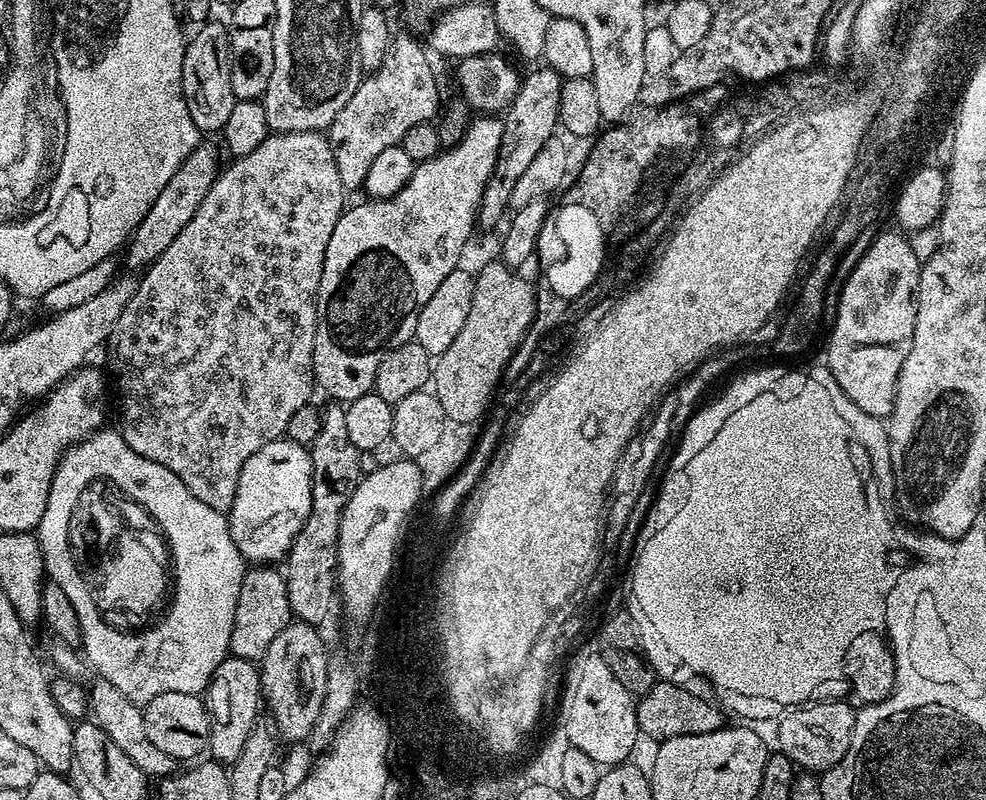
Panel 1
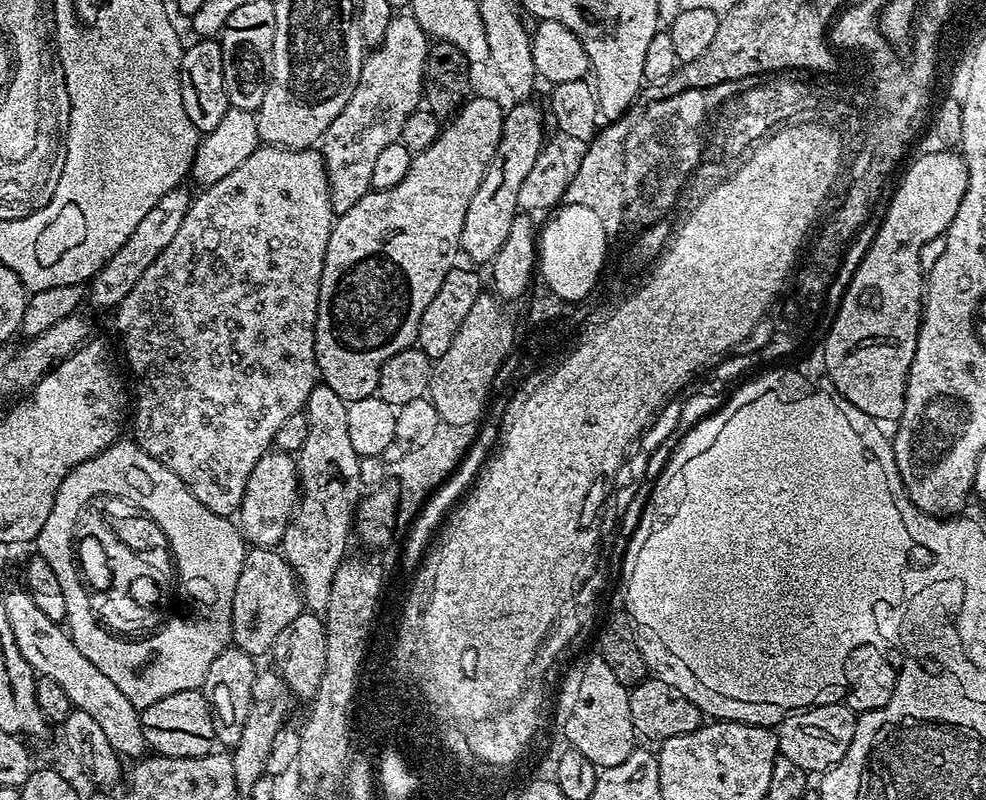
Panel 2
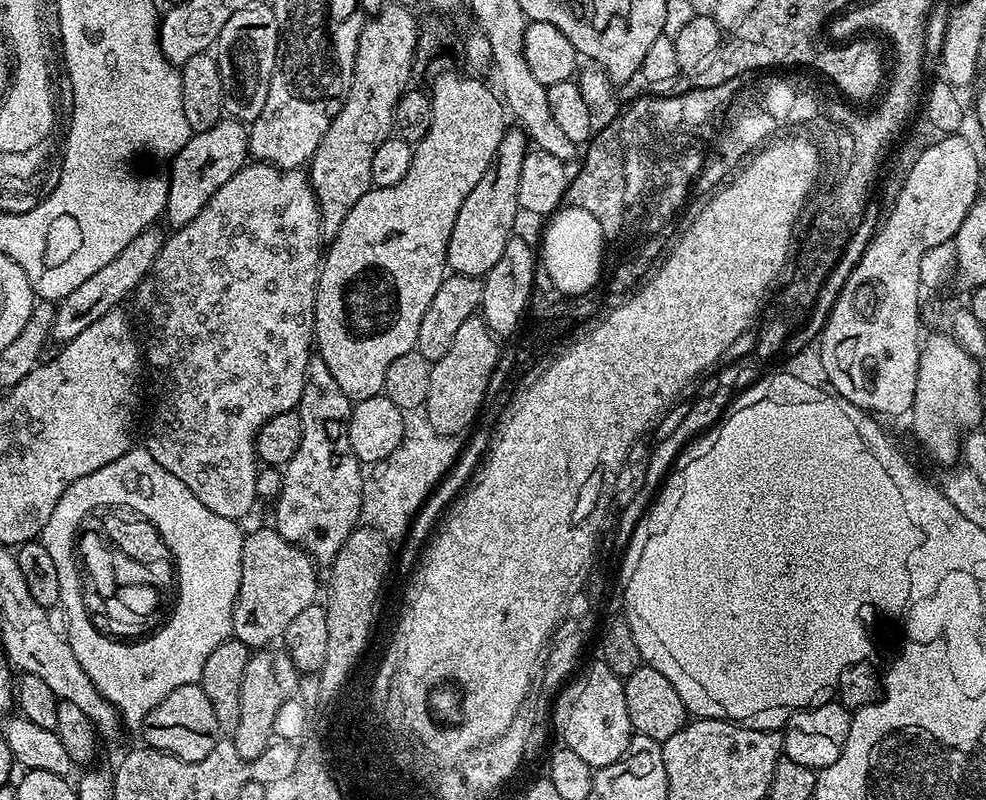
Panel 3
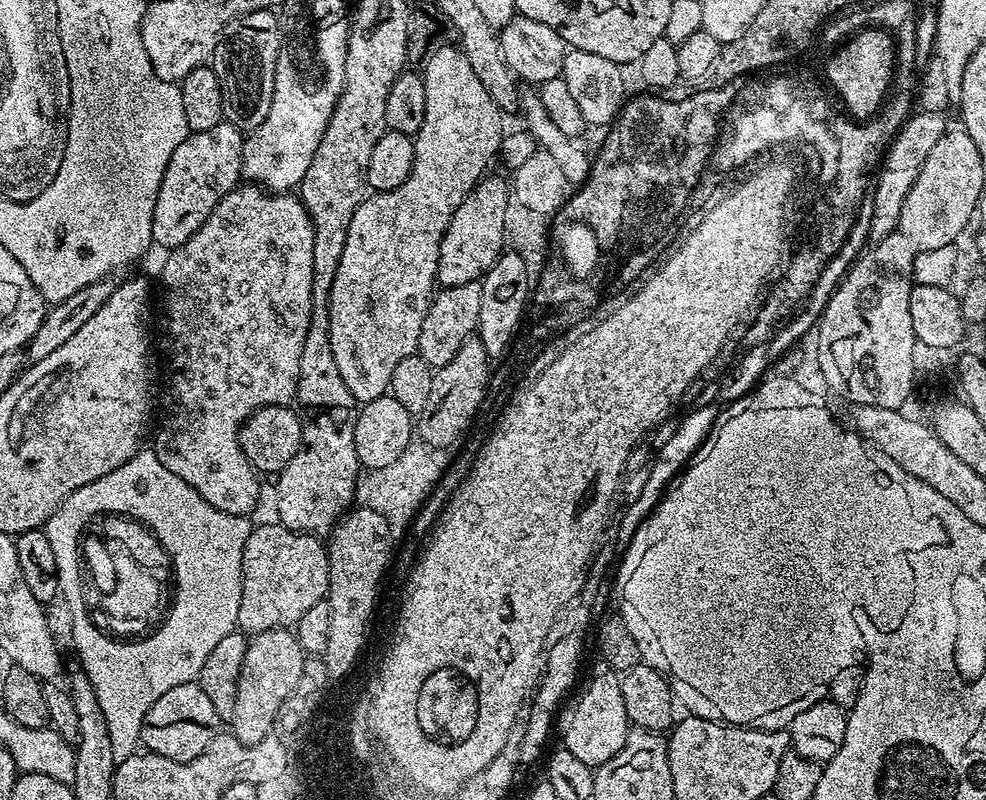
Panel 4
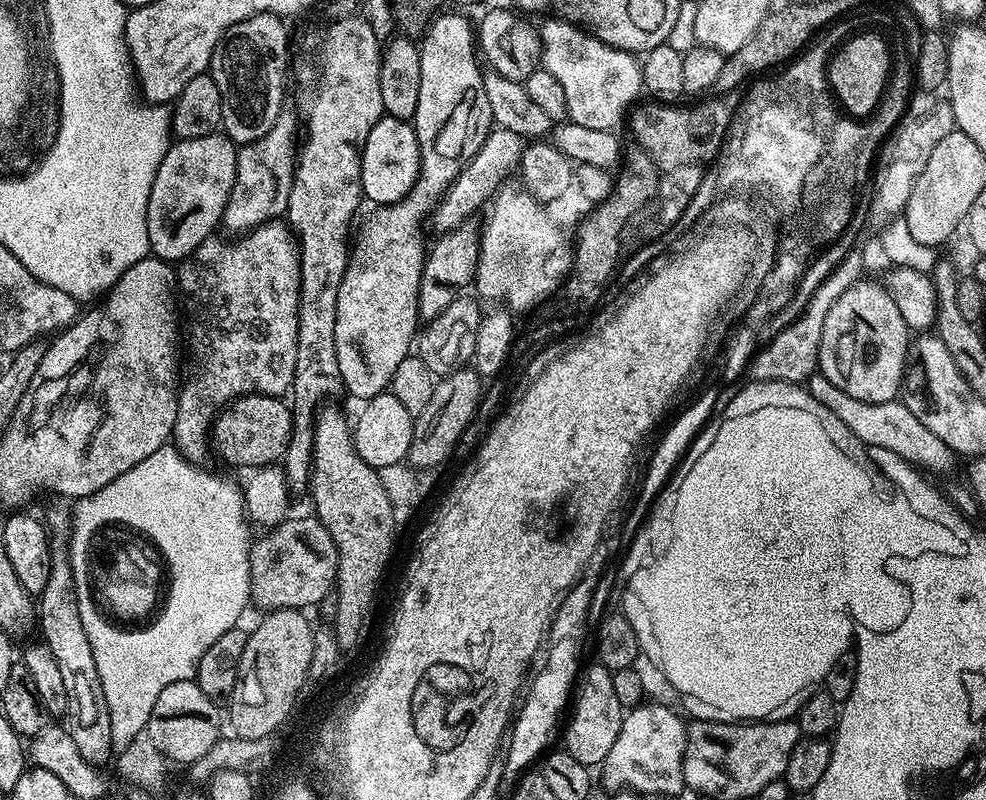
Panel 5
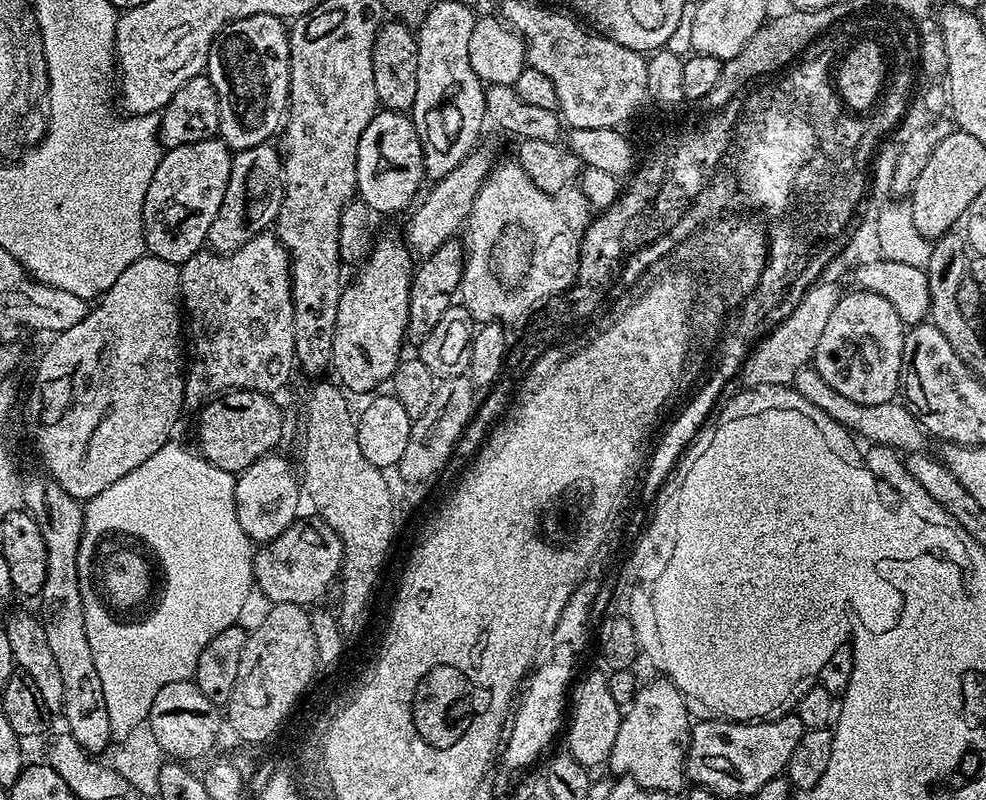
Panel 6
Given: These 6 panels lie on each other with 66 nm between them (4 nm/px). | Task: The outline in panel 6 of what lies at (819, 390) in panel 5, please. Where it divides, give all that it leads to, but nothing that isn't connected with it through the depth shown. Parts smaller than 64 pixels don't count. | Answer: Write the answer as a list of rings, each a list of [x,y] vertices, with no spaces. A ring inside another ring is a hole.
[[[812,366],[798,370],[794,387],[798,394],[802,394],[810,402],[814,402],[814,406],[818,410],[830,414],[830,418],[843,424],[849,432],[857,437],[865,436],[869,440],[867,442],[869,445],[884,445],[885,448],[891,448],[900,454],[925,451],[926,433],[921,428],[920,421],[903,403],[893,402],[866,406],[858,402],[850,402],[850,398],[842,398],[842,394],[838,394],[838,390],[834,390],[834,386],[830,386],[824,381]]]

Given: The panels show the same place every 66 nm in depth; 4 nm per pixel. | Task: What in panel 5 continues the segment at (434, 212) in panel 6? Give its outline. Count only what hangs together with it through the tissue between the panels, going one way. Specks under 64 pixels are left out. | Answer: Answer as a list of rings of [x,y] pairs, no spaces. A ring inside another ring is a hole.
[[[499,126],[493,127],[492,133],[488,135],[486,142],[482,146],[482,150],[460,172],[460,176],[455,183],[448,188],[447,195],[444,196],[438,206],[438,211],[435,213],[434,224],[436,220],[440,230],[461,227],[467,221],[464,219],[472,215],[487,200],[488,195],[490,195],[490,198],[501,187],[499,184],[511,172],[513,175],[519,169],[520,159],[524,154],[525,147],[525,137],[514,134],[514,130],[506,130]]]

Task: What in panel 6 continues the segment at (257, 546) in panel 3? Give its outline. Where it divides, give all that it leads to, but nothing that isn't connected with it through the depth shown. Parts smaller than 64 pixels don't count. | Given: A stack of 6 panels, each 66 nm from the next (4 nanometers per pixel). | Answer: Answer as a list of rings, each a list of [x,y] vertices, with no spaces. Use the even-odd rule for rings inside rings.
[[[323,522],[292,524],[278,538],[261,543],[252,557],[255,587],[272,604],[312,606],[315,600],[337,583],[344,551],[336,531]]]

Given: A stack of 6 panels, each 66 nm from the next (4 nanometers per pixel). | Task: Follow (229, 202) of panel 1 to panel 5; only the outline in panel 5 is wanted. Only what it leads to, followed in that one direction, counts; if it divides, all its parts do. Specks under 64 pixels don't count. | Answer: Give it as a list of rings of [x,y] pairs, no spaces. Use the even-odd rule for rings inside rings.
[[[267,222],[257,224],[255,228],[245,231],[241,240],[204,240],[185,260],[179,261],[175,269],[175,287],[178,296],[184,299],[184,312],[188,315],[188,352],[192,357],[188,360],[188,377],[183,377],[182,387],[177,395],[177,420],[174,431],[174,444],[177,449],[204,448],[208,444],[208,431],[214,428],[214,421],[222,410],[242,396],[279,396],[283,397],[291,389],[294,378],[294,366],[298,362],[298,312],[300,310],[300,250],[301,245],[287,223]]]

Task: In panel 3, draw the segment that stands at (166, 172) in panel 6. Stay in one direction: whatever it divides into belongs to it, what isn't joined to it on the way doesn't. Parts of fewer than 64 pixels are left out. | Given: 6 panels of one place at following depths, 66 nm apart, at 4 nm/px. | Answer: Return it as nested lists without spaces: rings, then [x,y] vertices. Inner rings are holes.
[[[222,118],[210,130],[193,132],[182,146],[182,150],[170,162],[168,178],[168,207],[166,220],[172,223],[173,229],[182,228],[194,218],[198,218],[198,210],[218,194],[225,182],[230,182],[238,169],[243,168],[249,159],[248,128],[239,120]]]

